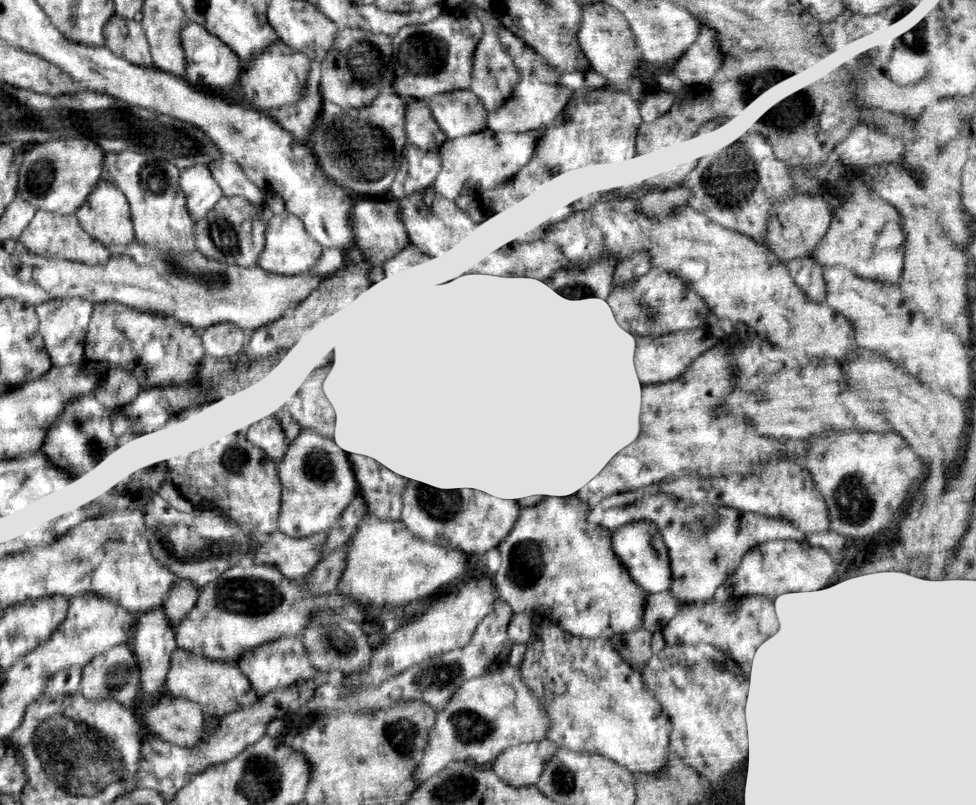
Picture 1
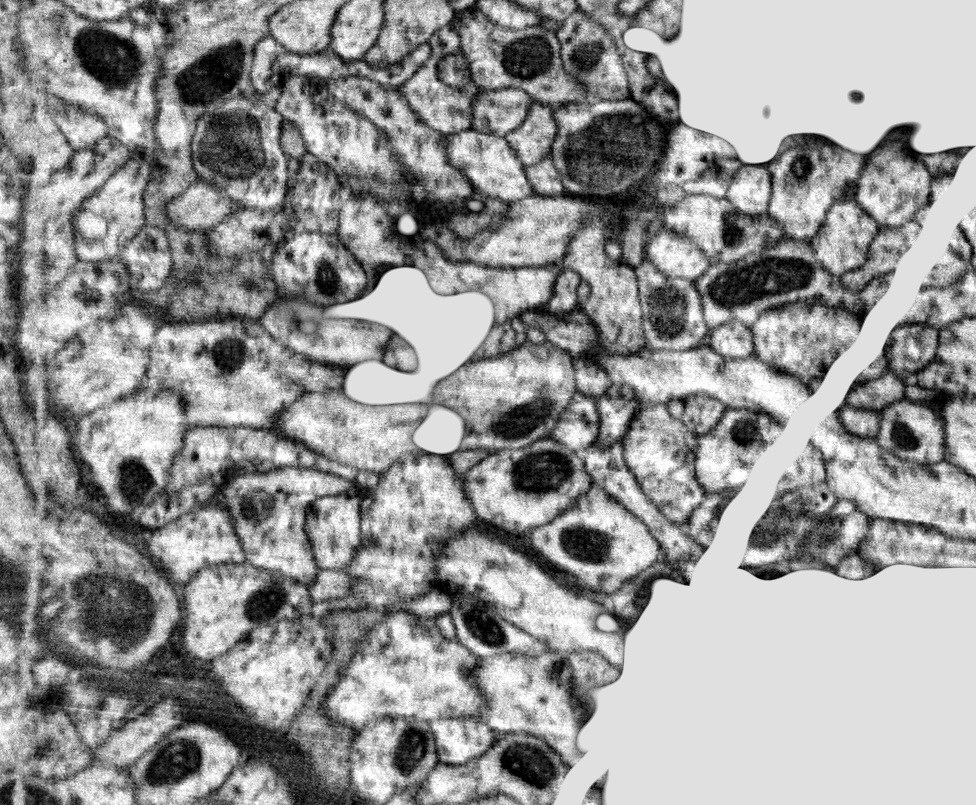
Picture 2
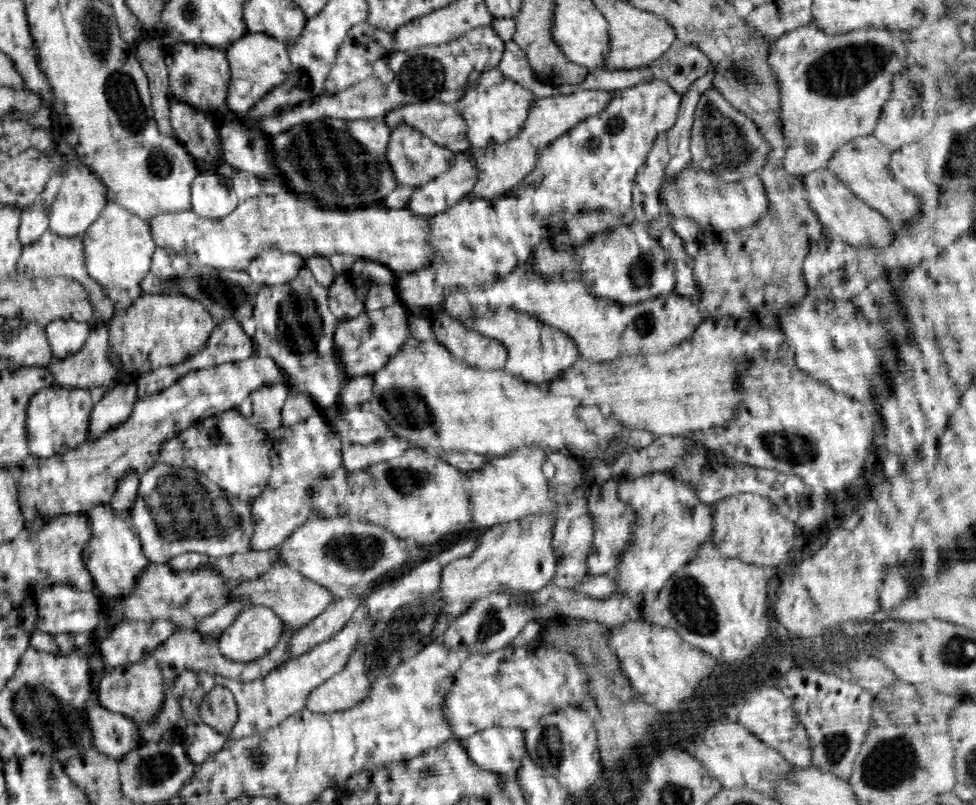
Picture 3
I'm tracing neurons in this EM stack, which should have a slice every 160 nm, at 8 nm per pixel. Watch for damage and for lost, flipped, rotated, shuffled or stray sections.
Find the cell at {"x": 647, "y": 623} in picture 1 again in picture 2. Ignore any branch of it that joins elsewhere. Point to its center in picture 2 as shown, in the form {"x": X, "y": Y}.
{"x": 327, "y": 585}

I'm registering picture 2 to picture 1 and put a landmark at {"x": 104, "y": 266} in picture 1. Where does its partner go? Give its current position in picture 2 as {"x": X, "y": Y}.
{"x": 850, "y": 276}

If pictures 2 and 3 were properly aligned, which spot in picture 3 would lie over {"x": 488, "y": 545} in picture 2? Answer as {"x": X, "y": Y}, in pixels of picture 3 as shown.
{"x": 472, "y": 555}

